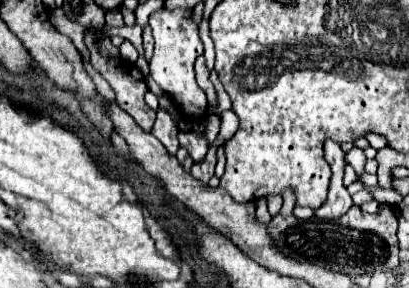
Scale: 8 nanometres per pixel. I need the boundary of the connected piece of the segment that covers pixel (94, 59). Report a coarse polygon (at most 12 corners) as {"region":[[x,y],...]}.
{"region":[[85,33],[91,65],[109,81],[117,105],[151,131],[155,111],[143,101],[147,83],[127,59],[101,55]]}

